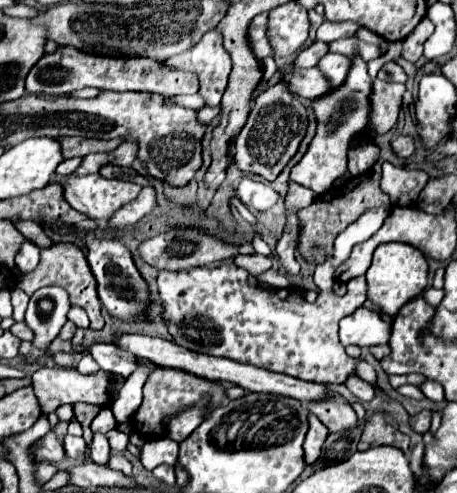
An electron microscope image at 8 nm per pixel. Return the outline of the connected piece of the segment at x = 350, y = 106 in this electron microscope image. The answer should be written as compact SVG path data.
M353 58L353 66L343 86L335 88L327 96L313 102L313 110L317 116L317 134L303 156L303 160L291 170L291 182L297 182L317 196L331 188L331 178L339 178L345 172L345 152L347 144L367 126L369 122L369 94L371 94L371 78L367 74L367 64L361 58Z

